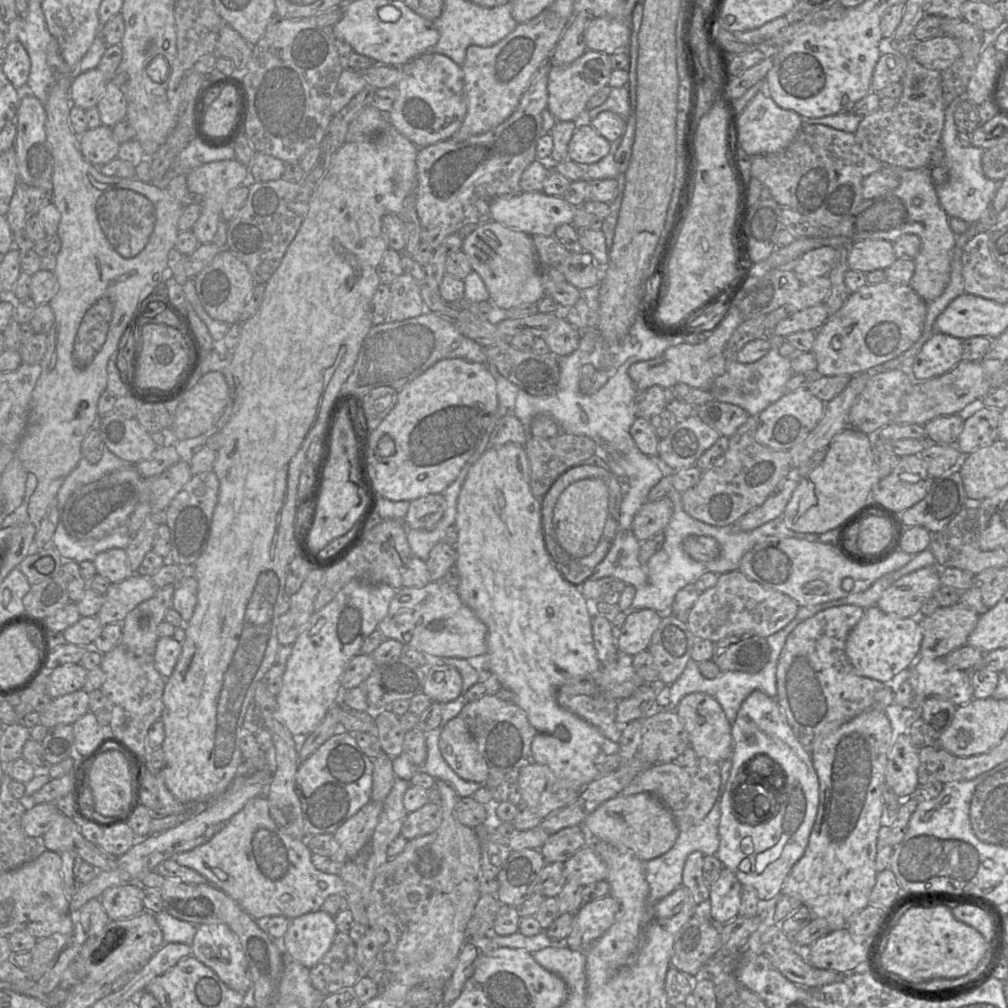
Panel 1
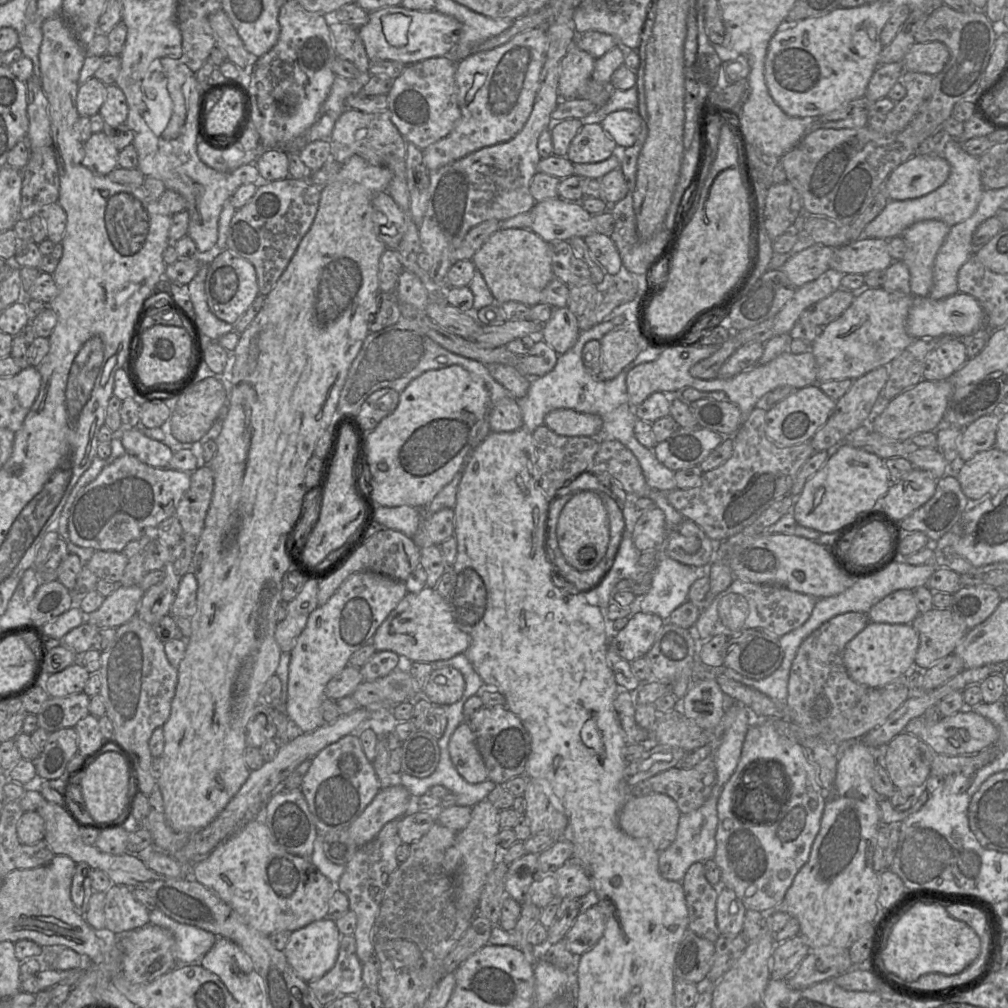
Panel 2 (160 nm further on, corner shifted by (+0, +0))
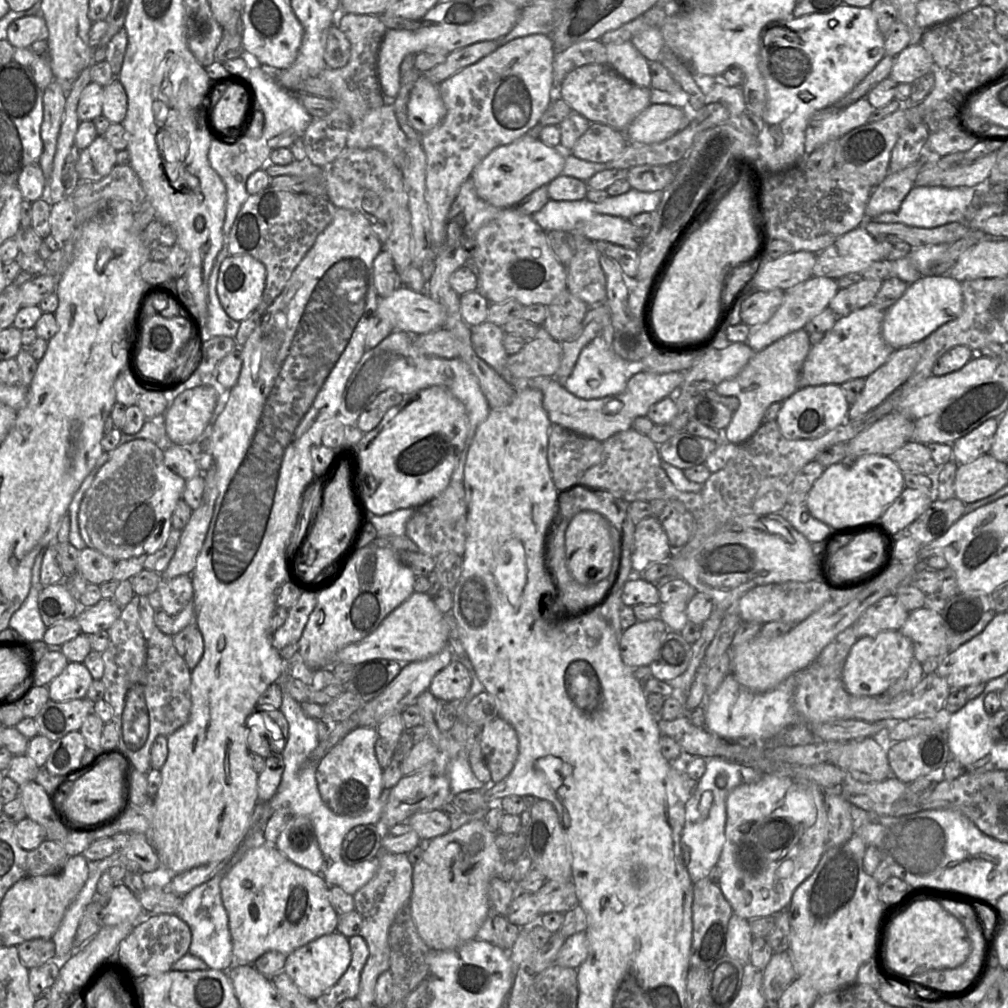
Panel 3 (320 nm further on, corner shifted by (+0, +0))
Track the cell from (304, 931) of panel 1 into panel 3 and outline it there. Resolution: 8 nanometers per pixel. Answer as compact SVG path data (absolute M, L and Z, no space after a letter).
M335 931L307 943L287 955L284 971L302 994L316 1000L338 982L347 970L351 958L348 938Z

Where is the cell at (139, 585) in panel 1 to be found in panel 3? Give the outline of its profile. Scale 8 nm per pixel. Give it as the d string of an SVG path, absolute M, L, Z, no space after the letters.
M102 598L89 608L81 608L76 619L83 633L93 635L100 631L109 630L121 615L122 609L114 599Z

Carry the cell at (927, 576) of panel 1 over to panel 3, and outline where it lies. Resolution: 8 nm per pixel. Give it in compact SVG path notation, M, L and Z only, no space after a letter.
M891 594L868 607L852 626L858 638L883 631L900 631L909 614L898 597Z

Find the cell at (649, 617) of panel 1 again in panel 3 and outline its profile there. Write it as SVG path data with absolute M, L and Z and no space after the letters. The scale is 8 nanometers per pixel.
M660 618L637 621L624 630L619 638L623 662L632 669L649 666L668 631L667 625Z

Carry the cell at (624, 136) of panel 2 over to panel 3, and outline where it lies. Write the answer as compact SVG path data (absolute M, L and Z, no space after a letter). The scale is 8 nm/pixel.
M650 104L626 128L629 142L651 144L664 141L688 125L683 110L670 104Z

